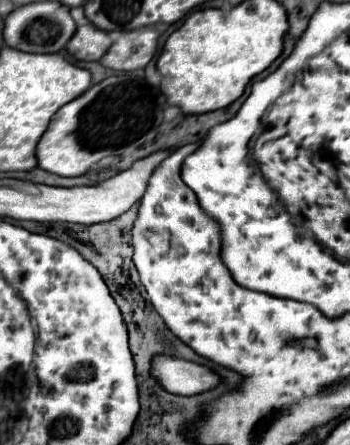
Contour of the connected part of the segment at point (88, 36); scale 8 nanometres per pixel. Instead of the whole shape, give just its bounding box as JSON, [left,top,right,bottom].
[67,25,113,61]

